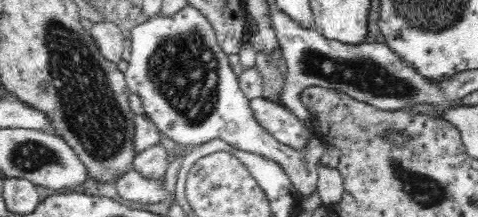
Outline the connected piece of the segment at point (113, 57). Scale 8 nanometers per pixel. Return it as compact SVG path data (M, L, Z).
M104 20L103 22L95 22L89 32L104 58L116 64L123 59L125 33L116 23Z

